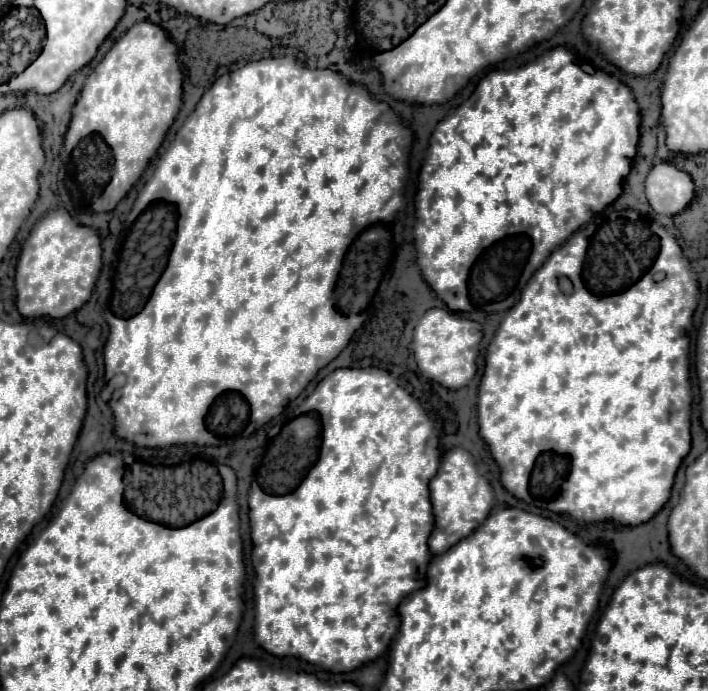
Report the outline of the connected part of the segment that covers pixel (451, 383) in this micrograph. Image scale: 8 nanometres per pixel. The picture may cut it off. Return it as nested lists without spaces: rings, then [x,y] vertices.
[[[433,307],[417,323],[413,333],[413,353],[423,375],[441,383],[447,389],[465,387],[477,373],[479,343],[483,339],[483,327],[477,321],[463,319],[455,311]]]

